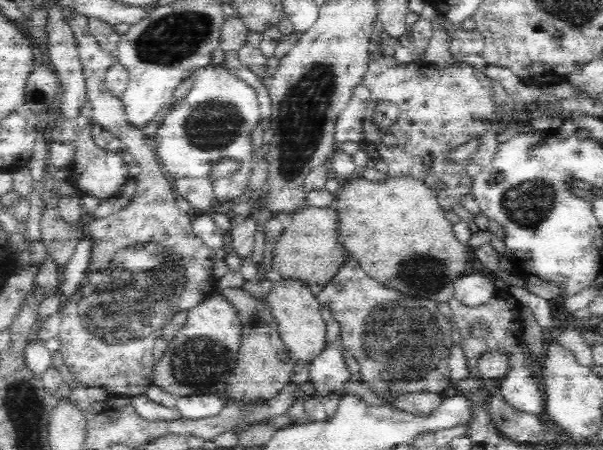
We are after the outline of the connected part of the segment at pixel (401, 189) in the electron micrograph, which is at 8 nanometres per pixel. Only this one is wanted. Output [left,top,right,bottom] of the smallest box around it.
[336,175,471,303]

